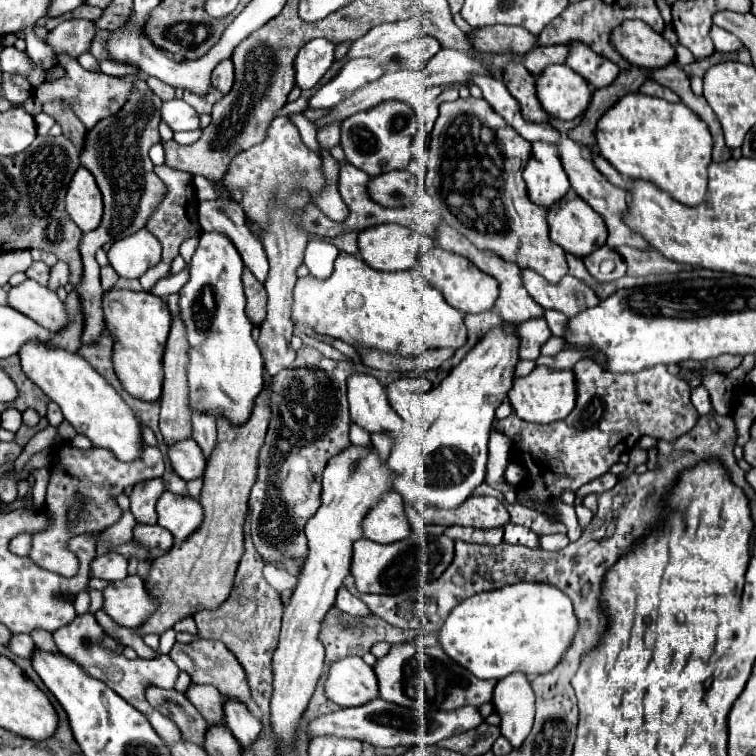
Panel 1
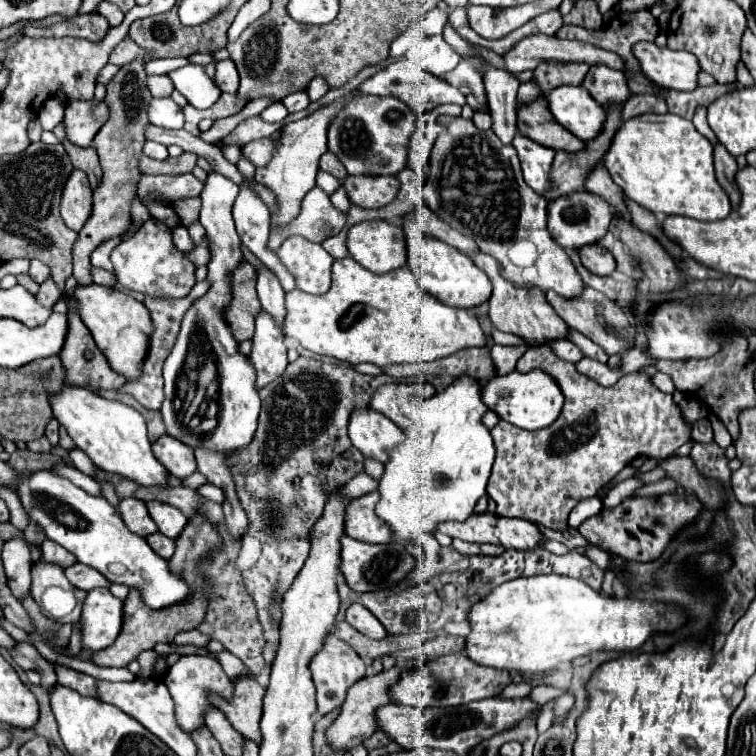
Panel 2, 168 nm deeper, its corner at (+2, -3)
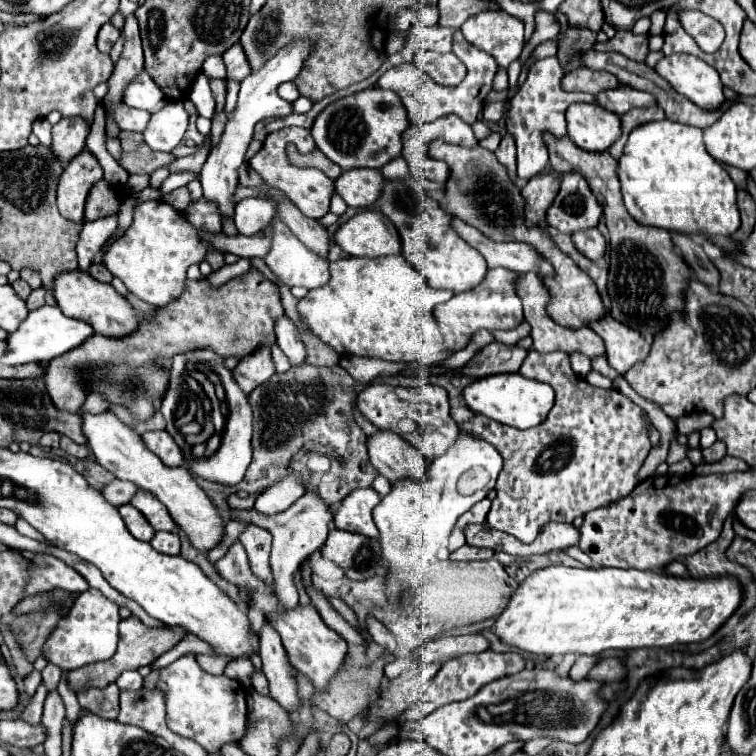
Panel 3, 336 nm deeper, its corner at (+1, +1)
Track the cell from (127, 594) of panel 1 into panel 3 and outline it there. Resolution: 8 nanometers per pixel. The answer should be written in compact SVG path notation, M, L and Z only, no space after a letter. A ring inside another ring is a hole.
M88 589L78 595L70 613L58 621L56 629L44 643L44 651L48 653L48 659L54 665L60 665L60 669L64 671L78 669L82 665L88 665L90 661L104 661L106 657L114 655L118 643L118 623L118 605L98 593L98 589Z

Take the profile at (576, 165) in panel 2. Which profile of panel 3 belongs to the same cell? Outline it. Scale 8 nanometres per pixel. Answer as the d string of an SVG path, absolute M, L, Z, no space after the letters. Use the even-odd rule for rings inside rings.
M548 171L546 175L532 177L524 187L522 193L526 197L526 223L530 225L544 225L544 217L548 207L552 205L554 197L558 195L562 177L556 171Z

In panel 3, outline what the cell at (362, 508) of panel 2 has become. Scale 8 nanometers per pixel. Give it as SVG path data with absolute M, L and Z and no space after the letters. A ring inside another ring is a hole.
M372 487L356 489L346 499L342 499L334 515L334 525L342 531L360 533L360 535L378 539L378 527L374 525L374 519L372 519L372 509L374 505L378 505L378 501L380 497Z

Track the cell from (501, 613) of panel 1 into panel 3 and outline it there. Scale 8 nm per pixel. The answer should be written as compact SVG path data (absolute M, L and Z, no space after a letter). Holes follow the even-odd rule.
M550 565L544 569L534 571L530 577L526 577L510 595L508 605L500 615L494 619L494 635L510 647L516 647L530 655L540 657L558 657L566 653L574 655L598 655L606 649L638 649L638 647L668 647L674 643L696 643L708 639L740 605L740 585L734 579L676 579L668 577L664 573L654 571L638 571L638 569L616 569L616 567L602 567L602 569L588 569L588 567L566 567L566 565Z

